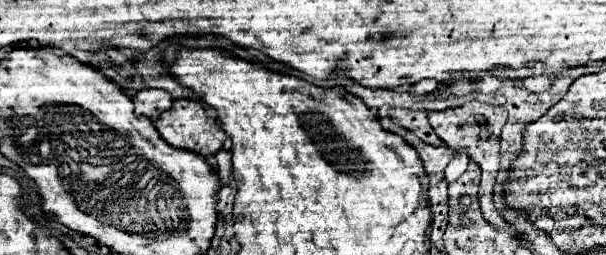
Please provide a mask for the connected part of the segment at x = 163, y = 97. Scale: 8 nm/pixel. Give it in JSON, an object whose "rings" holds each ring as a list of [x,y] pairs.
{"rings":[[[143,89],[135,93],[133,97],[135,113],[141,117],[149,117],[151,121],[157,121],[157,117],[167,111],[173,103],[173,97],[163,89]]]}

